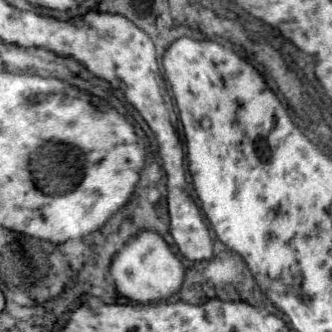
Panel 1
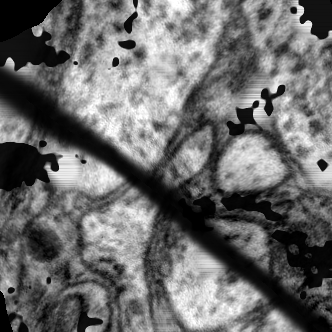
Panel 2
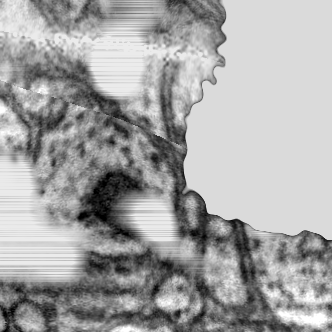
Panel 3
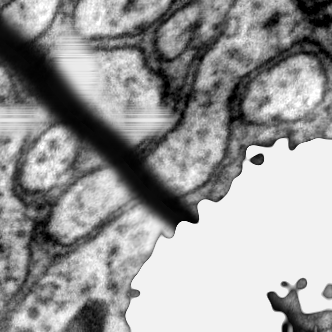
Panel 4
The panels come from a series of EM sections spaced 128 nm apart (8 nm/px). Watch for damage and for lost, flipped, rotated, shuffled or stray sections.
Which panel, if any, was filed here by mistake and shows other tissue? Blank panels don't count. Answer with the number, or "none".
none

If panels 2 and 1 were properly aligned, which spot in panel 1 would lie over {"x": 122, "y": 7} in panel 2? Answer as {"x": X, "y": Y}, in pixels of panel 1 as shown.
{"x": 329, "y": 217}

